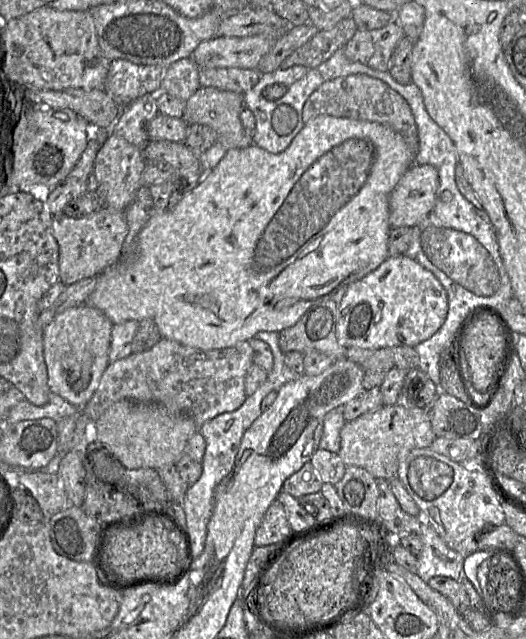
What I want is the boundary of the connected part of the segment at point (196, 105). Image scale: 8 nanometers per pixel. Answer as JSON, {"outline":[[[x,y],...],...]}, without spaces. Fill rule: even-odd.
{"outline":[[[200,87],[185,101],[182,119],[187,125],[203,124],[212,128],[216,134],[216,143],[226,149],[246,148],[253,144],[252,133],[247,131],[241,121],[240,112],[243,108],[243,95],[233,91],[223,91],[214,87]]]}

